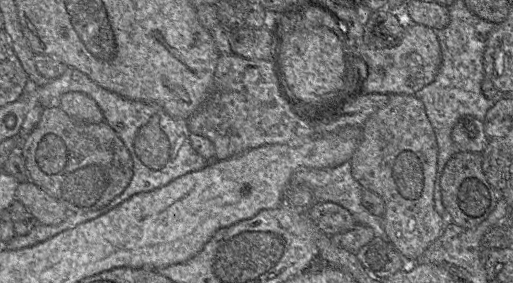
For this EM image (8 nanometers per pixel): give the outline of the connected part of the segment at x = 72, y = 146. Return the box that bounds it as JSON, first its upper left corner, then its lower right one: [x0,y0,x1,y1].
[19,106,133,213]

